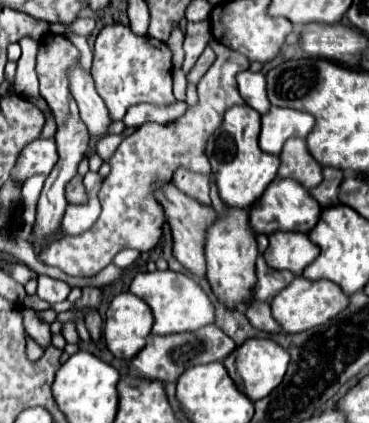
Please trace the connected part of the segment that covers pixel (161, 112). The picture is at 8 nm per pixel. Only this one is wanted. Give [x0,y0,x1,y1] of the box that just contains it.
[124,103,188,127]

